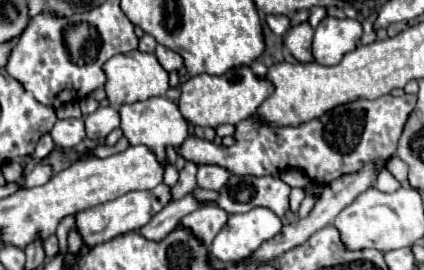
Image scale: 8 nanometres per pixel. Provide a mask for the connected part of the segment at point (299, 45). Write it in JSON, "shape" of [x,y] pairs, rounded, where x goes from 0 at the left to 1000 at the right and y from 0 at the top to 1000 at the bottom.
{"shape":[[[729,81],[686,96],[686,104],[672,119],[672,178],[677,178],[705,230],[738,230],[733,156],[738,156],[738,104],[729,96]]]}

